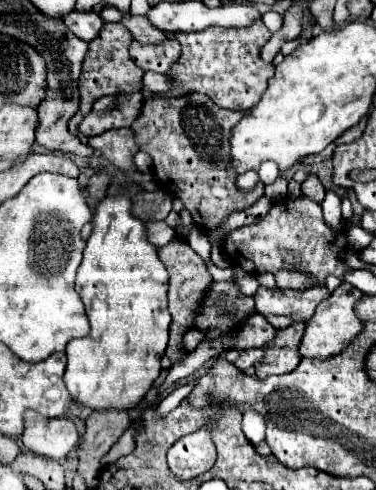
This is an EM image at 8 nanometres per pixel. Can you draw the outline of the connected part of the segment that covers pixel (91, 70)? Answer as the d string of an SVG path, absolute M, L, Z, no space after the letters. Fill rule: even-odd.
M120 22L104 24L102 30L98 32L98 36L88 42L88 52L86 52L86 56L82 60L82 72L80 72L80 78L78 78L80 108L68 122L68 130L72 134L78 134L80 122L84 120L86 114L90 114L94 100L98 100L100 96L122 94L122 92L140 92L144 72L132 62L132 58L128 54L130 42L132 42L132 34Z

